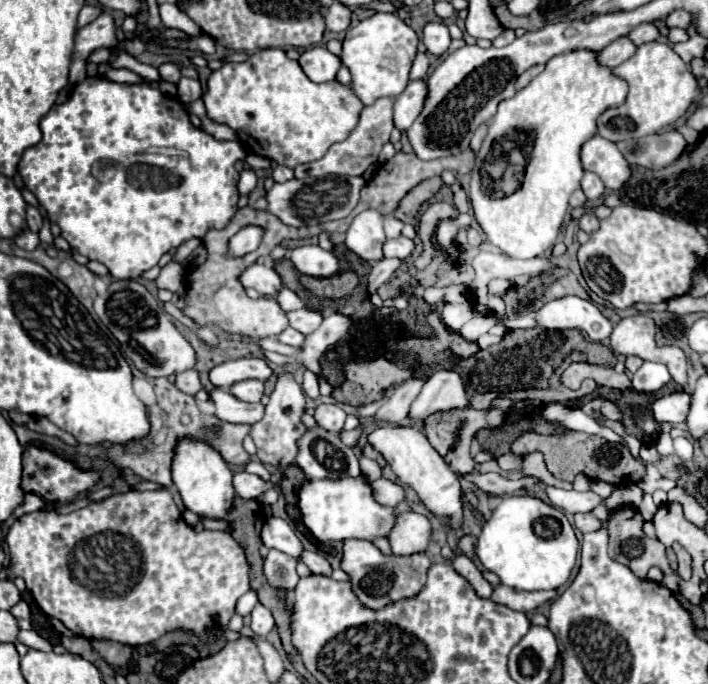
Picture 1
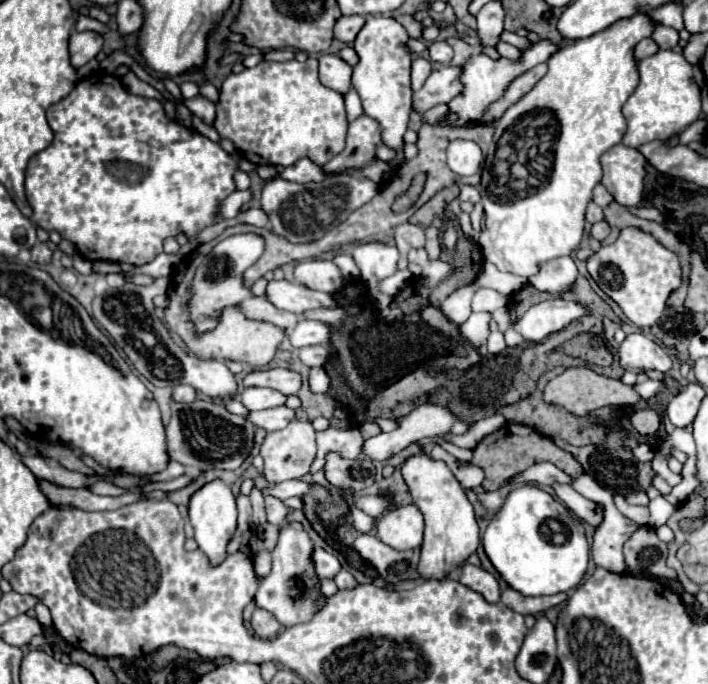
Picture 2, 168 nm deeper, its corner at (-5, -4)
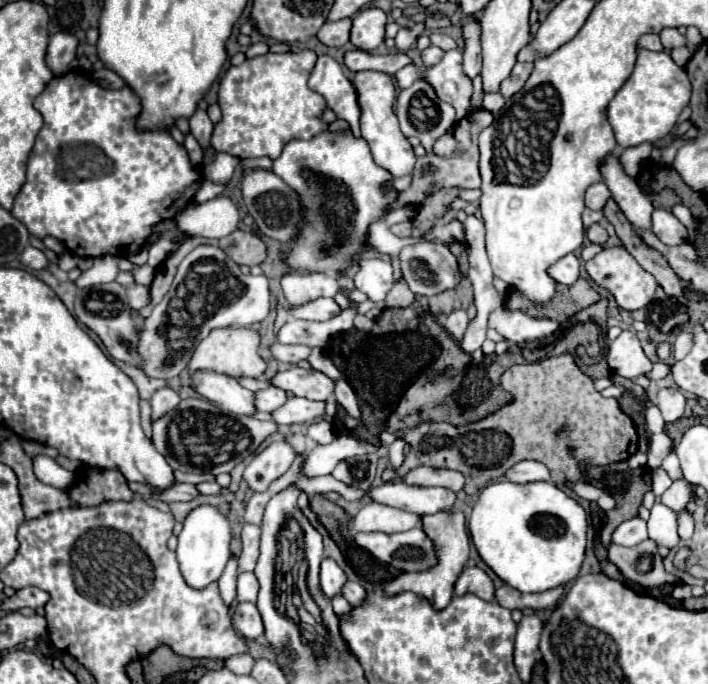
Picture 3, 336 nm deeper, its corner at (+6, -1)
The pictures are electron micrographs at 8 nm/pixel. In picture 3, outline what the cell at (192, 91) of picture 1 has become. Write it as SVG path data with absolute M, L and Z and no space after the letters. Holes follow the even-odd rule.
M198 109L192 117L190 117L190 131L192 135L196 137L196 141L200 143L202 149L210 149L210 137L212 137L212 121L210 117L206 115L206 111Z

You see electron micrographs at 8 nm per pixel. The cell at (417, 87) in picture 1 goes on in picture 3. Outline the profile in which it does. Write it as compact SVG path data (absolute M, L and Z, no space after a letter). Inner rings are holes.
M446 51L442 61L432 69L424 69L424 79L434 85L438 97L456 109L456 121L460 121L470 107L472 81L462 71L462 51Z

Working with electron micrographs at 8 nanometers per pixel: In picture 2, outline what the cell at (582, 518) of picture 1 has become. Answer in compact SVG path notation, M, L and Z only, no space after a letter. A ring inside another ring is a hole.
M581 474L575 482L573 488L577 492L593 492L593 500L601 502L603 506L603 522L597 526L593 534L593 546L591 546L591 556L597 566L607 568L609 572L623 572L623 544L627 536L639 526L625 518L617 506L613 504L611 492L607 488L595 484L595 480L589 474Z

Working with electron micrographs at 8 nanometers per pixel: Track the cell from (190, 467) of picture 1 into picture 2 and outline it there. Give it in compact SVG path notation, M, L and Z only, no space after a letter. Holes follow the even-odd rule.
M215 478L201 486L189 500L189 522L195 528L195 540L199 548L207 554L211 564L219 564L223 556L227 554L227 542L231 540L235 528L237 528L237 508L235 508L235 494L229 484Z

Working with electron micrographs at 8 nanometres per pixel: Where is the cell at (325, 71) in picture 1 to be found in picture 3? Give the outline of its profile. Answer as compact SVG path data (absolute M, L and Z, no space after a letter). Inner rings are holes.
M328 55L318 57L308 85L312 91L320 93L326 99L326 107L332 109L338 119L350 123L350 129L358 137L360 135L358 91L344 73L344 69L340 69L340 63L336 63Z

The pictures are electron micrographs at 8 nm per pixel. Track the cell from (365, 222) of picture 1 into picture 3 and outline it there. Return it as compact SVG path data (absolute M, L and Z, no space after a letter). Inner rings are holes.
M362 259L360 271L354 275L356 287L372 301L382 301L394 287L392 263L382 259Z

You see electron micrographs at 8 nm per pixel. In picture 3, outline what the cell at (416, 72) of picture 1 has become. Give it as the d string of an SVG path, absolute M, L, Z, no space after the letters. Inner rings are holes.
M408 65L408 67L404 67L404 69L400 69L400 71L396 73L398 85L400 85L402 89L410 87L418 77L420 77L420 73L418 73L418 67L416 67L416 65Z

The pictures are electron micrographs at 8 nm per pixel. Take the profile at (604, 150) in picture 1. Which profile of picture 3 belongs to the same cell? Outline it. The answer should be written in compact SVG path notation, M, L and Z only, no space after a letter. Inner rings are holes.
M612 155L600 165L604 183L608 185L614 201L626 215L626 219L632 223L636 229L650 229L652 227L652 211L654 205L650 199L640 191L636 181L632 181L624 169L620 169L618 157Z

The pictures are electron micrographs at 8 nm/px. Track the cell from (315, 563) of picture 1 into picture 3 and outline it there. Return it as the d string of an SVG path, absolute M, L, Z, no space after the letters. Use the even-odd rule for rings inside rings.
M348 581L348 585L344 585L344 599L354 607L360 607L366 601L366 595L368 595L366 589L362 585L358 585L358 583Z

